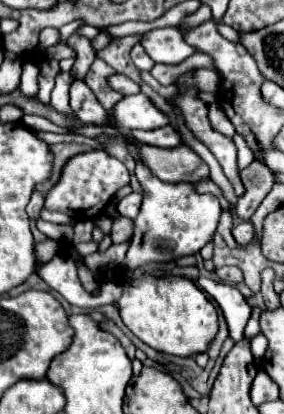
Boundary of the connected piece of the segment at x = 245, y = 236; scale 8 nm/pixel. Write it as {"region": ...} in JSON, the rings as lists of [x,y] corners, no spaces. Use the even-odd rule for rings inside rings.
{"region":[[[240,223],[232,229],[232,235],[238,245],[248,245],[254,237],[254,227],[252,227],[252,223]]]}

